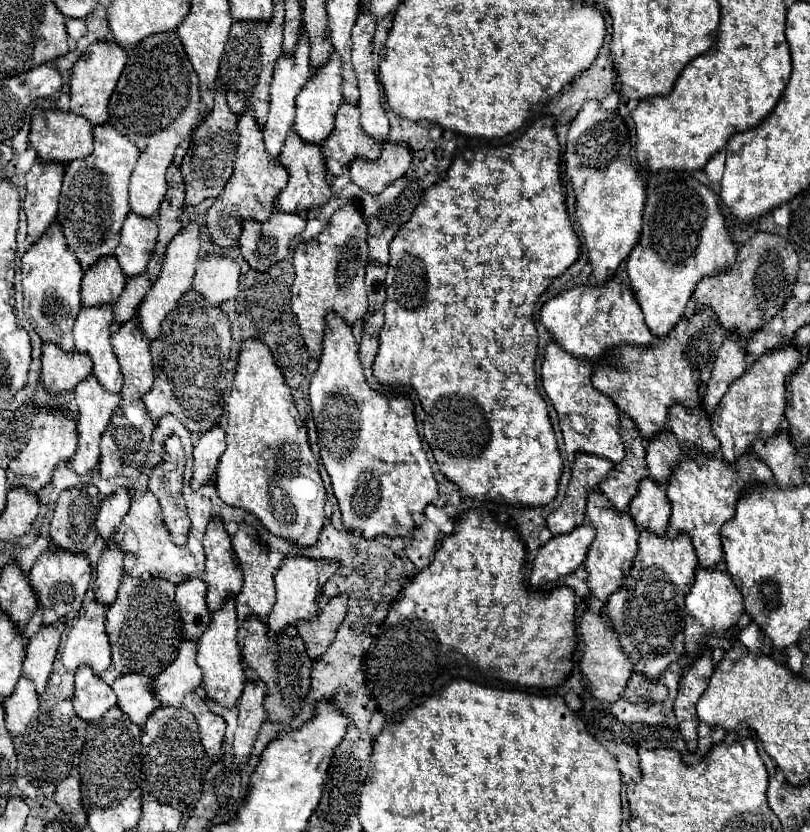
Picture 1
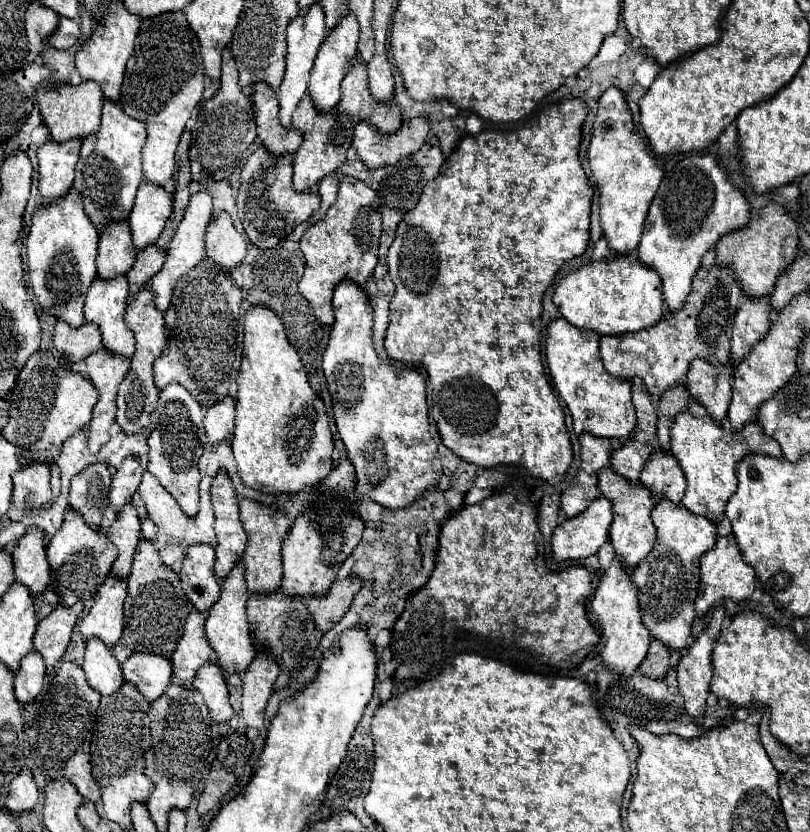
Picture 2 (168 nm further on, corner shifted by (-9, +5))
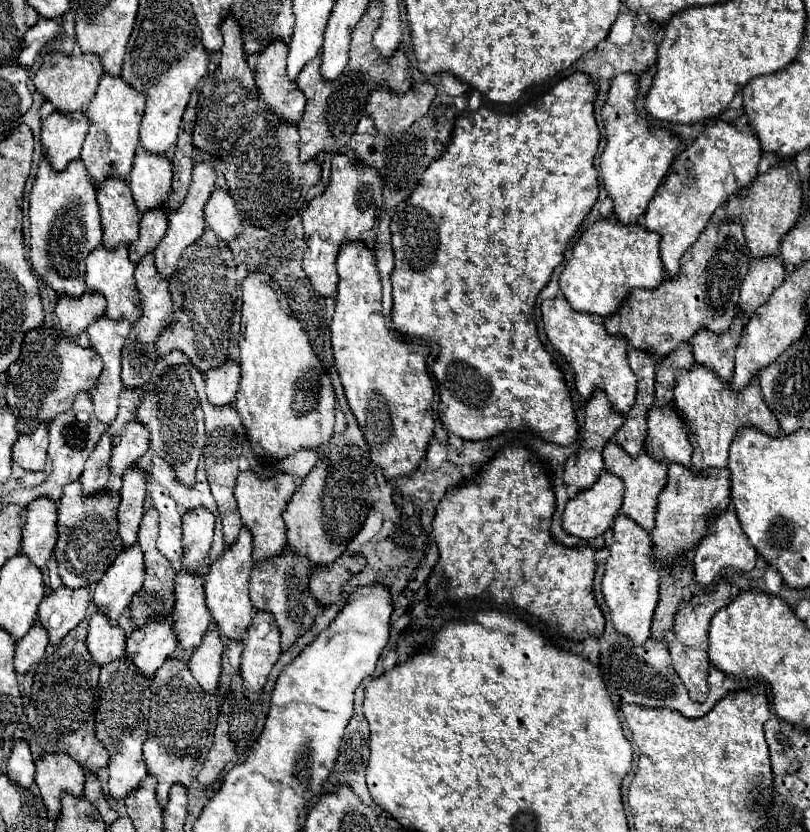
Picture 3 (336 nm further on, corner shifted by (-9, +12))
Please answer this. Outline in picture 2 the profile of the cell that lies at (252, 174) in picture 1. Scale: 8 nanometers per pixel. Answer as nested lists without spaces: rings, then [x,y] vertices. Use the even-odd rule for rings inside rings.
[[[254,83],[252,85],[252,103],[254,103],[256,125],[258,125],[258,137],[262,139],[262,145],[272,155],[296,153],[302,143],[302,135],[292,125],[284,127],[280,123],[276,91],[272,91],[272,87],[268,87],[268,83]]]

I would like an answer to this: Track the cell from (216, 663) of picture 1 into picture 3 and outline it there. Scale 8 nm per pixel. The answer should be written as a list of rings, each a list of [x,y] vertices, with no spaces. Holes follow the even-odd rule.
[[[242,528],[238,540],[224,548],[224,554],[220,560],[216,560],[212,564],[212,570],[206,574],[206,582],[204,582],[204,590],[206,590],[206,606],[218,626],[218,632],[224,634],[230,640],[242,640],[252,624],[252,614],[254,608],[250,604],[248,598],[248,578],[250,572],[254,568],[254,560],[252,560],[252,534]]]

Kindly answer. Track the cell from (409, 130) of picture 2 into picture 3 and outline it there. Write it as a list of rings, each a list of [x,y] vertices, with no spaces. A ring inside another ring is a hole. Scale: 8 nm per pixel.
[[[428,82],[412,86],[404,96],[390,94],[384,88],[372,92],[366,114],[374,120],[374,128],[382,136],[392,136],[408,130],[416,120],[428,114],[436,88]]]

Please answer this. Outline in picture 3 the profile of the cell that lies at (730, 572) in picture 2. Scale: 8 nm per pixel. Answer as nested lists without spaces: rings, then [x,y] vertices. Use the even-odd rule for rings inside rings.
[[[728,510],[722,516],[718,516],[710,522],[708,536],[696,548],[696,554],[694,554],[694,580],[700,586],[708,588],[722,574],[724,568],[732,568],[732,570],[738,570],[742,574],[748,574],[756,566],[756,558],[758,558],[756,548],[752,548],[750,540],[744,536],[744,532],[742,532],[742,528],[736,520],[736,514],[732,510]]]

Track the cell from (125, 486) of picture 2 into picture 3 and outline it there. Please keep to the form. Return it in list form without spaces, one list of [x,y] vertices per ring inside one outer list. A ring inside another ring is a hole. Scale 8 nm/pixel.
[[[130,422],[120,440],[116,440],[110,458],[110,472],[120,476],[126,468],[134,466],[148,450],[148,430],[140,422]]]

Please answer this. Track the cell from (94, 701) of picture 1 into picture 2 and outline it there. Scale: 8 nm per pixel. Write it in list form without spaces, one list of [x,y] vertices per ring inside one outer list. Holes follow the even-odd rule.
[[[102,639],[86,641],[86,655],[82,667],[86,671],[88,685],[100,695],[112,695],[120,689],[120,683],[124,683],[116,653],[112,647],[104,645]]]

